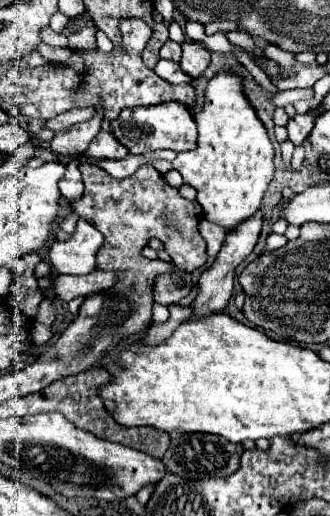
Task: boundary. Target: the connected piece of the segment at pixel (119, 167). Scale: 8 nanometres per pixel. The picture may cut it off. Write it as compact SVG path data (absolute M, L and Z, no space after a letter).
M159 151L159 153L149 153L149 155L127 155L121 160L103 159L99 161L98 166L109 173L111 177L123 179L123 177L131 175L137 167L141 167L153 159L173 161L176 156L177 153L173 153L173 151Z

